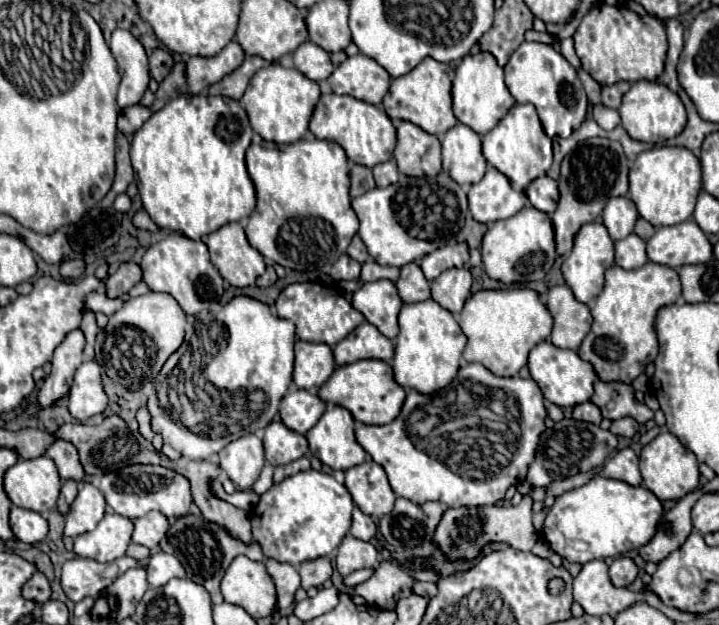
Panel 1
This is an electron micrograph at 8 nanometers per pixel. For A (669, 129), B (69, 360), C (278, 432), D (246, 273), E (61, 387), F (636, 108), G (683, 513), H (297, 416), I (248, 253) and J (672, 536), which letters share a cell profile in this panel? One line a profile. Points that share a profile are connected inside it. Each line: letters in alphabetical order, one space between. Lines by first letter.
A F
B E
C
D I
G J
H

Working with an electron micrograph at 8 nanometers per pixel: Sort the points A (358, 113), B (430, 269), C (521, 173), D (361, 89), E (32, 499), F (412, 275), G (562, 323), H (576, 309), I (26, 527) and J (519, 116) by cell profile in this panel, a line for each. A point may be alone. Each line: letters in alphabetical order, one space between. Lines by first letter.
A
B
C J
D
E
F
G H
I

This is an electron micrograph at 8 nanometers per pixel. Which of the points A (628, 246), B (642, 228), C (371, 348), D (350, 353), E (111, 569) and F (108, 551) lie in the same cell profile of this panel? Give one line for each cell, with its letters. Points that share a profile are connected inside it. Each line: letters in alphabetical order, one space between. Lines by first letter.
A
B
C D
E
F

